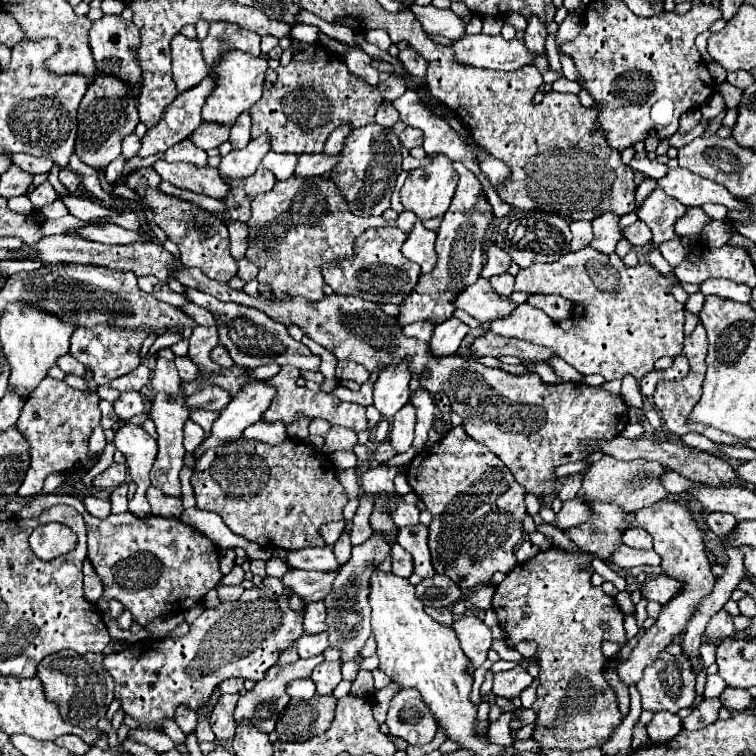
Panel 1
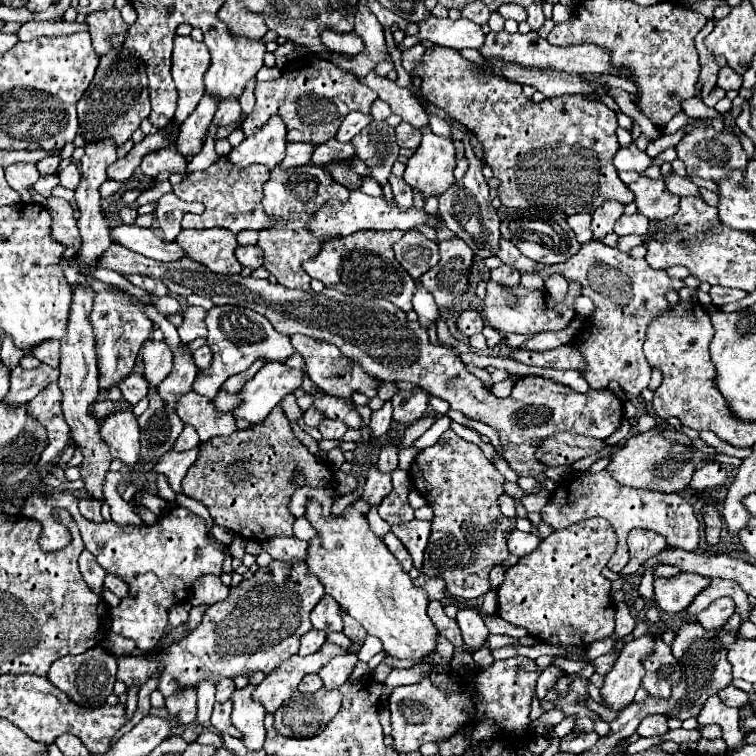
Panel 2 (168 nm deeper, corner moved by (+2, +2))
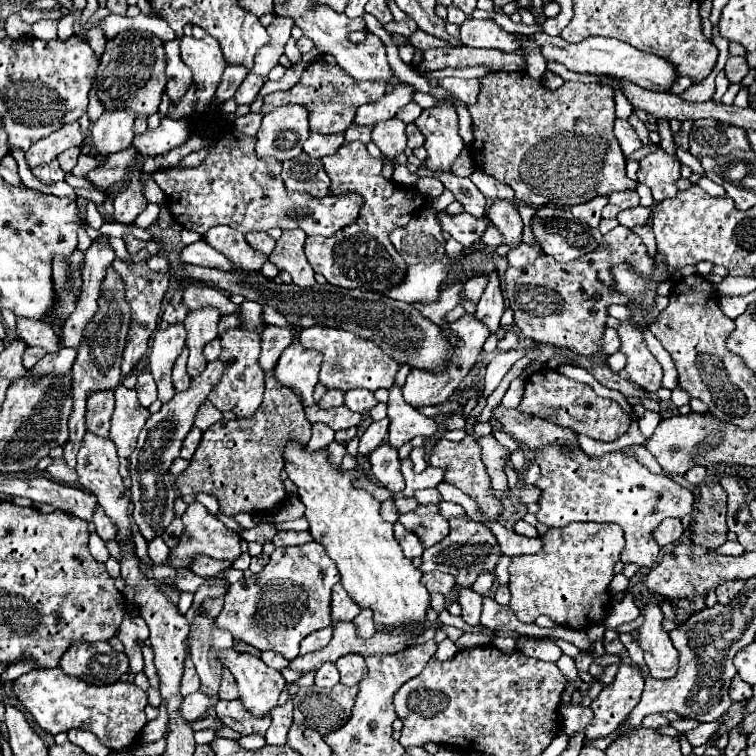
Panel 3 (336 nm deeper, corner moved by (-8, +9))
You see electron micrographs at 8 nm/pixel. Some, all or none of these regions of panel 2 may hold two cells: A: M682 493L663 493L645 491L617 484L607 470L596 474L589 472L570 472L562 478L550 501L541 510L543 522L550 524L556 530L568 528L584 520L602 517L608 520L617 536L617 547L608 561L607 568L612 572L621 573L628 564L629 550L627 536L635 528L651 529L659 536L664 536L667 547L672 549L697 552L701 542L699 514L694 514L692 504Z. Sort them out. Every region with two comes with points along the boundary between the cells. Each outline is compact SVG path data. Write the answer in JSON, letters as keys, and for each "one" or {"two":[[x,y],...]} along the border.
{"A":"one"}

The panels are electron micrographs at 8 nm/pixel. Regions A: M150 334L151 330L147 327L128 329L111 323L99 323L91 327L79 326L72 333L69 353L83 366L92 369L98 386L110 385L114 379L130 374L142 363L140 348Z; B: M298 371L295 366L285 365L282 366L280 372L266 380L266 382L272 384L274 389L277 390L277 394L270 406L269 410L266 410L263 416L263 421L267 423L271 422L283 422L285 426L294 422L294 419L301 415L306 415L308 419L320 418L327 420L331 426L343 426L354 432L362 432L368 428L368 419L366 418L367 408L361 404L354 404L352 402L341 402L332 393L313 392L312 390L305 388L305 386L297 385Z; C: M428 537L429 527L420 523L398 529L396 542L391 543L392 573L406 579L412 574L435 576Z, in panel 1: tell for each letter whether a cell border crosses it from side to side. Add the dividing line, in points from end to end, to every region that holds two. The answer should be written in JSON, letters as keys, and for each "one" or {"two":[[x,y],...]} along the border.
{"A":"one","B":"one","C":{"two":[[396,543],[411,556],[413,573]]}}

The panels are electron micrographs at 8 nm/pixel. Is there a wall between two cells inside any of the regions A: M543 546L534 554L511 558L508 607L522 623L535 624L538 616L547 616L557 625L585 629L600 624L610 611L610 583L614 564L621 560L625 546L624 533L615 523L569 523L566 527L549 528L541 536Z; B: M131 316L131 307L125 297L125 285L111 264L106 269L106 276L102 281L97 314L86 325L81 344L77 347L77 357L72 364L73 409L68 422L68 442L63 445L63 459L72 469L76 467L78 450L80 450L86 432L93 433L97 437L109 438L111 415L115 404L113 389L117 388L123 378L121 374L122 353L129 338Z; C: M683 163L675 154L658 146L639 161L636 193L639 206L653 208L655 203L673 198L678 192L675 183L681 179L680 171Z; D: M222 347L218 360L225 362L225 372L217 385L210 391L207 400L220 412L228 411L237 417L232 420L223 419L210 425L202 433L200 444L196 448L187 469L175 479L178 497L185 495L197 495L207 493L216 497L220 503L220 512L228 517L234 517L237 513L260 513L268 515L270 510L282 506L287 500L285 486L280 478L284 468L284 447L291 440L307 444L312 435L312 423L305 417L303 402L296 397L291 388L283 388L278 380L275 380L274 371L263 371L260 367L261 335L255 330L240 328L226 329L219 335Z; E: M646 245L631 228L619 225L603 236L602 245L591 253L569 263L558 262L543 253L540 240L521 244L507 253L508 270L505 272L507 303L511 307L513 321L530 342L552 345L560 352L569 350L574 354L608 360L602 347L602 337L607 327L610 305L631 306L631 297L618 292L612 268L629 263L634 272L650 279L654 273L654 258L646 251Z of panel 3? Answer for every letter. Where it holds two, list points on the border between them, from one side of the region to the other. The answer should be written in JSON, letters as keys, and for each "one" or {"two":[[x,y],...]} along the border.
{"A":"one","B":{"two":[[112,390],[104,388],[98,390],[85,401],[84,417],[87,431]]},"C":{"two":[[638,182],[642,182],[649,189],[655,202]]},"D":{"two":[[265,372],[263,374],[264,387],[261,402],[251,416],[237,418]]},"E":{"two":[[542,253],[524,266],[509,267]]}}

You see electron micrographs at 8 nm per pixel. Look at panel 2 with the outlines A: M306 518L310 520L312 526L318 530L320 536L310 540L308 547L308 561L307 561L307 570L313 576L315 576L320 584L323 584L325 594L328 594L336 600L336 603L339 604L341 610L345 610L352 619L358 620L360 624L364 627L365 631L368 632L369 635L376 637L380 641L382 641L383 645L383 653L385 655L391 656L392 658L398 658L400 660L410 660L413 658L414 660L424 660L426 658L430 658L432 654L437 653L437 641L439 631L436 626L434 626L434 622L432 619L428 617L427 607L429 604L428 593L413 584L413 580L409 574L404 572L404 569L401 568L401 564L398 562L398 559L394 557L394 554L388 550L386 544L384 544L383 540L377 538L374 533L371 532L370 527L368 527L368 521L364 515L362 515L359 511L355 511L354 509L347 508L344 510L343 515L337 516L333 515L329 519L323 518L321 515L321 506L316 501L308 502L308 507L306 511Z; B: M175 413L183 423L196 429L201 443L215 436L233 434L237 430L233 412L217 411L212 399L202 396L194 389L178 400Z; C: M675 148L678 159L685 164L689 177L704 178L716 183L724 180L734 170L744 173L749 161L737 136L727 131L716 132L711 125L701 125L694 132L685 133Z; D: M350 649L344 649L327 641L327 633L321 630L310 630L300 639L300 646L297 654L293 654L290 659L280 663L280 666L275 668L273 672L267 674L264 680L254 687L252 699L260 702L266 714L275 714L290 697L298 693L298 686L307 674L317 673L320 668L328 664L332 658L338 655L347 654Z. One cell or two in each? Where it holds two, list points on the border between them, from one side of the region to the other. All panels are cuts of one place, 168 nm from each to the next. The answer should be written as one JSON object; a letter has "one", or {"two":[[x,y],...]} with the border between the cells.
{"A":"one","B":"one","C":"one","D":{"two":[[327,641],[312,653],[303,656],[297,655]]}}

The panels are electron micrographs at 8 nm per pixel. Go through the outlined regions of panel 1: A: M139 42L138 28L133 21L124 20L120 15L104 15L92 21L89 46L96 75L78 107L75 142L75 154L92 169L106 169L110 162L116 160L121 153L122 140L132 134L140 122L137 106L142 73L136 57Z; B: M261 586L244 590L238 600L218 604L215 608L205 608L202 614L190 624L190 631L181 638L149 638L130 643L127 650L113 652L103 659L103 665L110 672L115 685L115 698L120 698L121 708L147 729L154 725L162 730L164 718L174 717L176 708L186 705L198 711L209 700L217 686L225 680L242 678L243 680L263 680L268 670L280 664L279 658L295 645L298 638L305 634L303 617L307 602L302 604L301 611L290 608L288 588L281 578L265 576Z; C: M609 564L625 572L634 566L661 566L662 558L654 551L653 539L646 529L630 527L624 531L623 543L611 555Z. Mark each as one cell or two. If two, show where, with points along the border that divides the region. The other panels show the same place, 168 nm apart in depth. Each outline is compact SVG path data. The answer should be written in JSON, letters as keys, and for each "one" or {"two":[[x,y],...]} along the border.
{"A":{"two":[[96,72],[112,73],[117,77],[123,78],[137,94]]},"B":"one","C":{"two":[[622,543],[630,547],[652,549]]}}

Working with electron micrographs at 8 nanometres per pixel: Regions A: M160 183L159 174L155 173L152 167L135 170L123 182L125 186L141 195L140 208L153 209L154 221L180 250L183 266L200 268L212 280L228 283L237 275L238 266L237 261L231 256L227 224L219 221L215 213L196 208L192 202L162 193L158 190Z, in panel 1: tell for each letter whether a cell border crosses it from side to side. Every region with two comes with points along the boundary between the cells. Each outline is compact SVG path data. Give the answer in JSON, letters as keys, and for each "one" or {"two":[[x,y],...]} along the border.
{"A":"one"}

